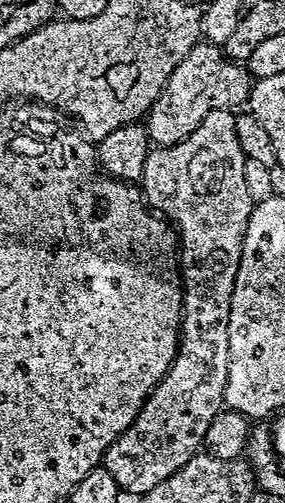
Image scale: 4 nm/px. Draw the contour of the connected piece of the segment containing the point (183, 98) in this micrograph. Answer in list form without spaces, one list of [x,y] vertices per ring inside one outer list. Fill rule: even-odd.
[[[200,42],[165,82],[161,94],[152,101],[145,117],[145,127],[150,143],[170,146],[189,138],[197,126],[214,108],[231,108],[248,99],[253,87],[253,77],[242,63],[230,59],[218,44]]]

